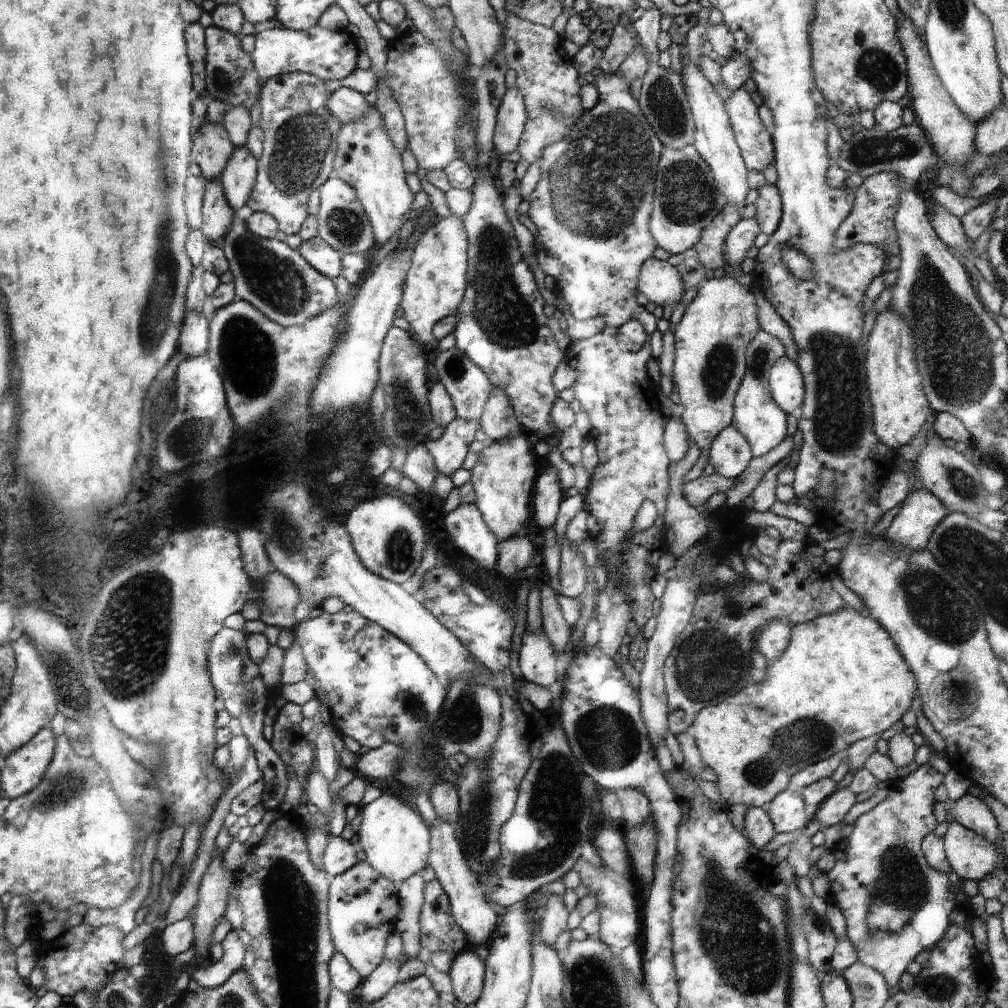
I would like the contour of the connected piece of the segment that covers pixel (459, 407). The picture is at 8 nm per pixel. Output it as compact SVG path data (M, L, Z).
M458 347L440 352L434 361L434 366L442 386L446 388L446 392L453 402L457 418L470 420L470 422L479 421L492 390L492 386L488 382L488 374L477 364L474 364Z

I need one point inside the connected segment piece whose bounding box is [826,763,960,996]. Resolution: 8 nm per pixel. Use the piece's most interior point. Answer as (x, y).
(883, 863)

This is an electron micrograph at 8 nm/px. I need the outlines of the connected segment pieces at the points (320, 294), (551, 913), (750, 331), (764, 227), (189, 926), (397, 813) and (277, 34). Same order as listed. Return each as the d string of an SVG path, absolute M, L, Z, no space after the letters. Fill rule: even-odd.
M246 207L237 212L230 232L223 239L235 276L238 298L249 301L271 321L286 327L308 324L322 312L329 311L338 300L330 277L322 276L298 250L290 248L284 241L276 238L266 240L250 232L246 224L248 215Z
M552 893L548 901L549 906L546 907L545 918L541 920L541 926L538 927L537 938L542 940L542 944L554 949L558 936L567 930L566 921L569 914L561 895Z
M726 277L704 280L698 287L696 297L686 307L679 324L674 330L674 346L676 348L674 360L674 380L678 386L680 404L684 406L684 413L678 418L682 420L689 433L689 438L696 442L700 450L710 450L718 435L726 426L733 424L732 404L734 394L740 390L742 378L745 378L746 348L750 340L756 338L760 331L760 317L756 314L756 300L738 280Z
M776 185L758 188L756 222L761 232L770 236L778 228L781 219L781 196Z
M193 917L164 926L162 943L170 956L179 957L188 952L196 943L196 925Z
M388 794L360 807L362 822L356 833L356 844L364 851L365 860L382 876L395 883L404 883L410 876L420 874L429 866L430 826L421 813Z
M316 24L303 31L295 31L287 28L266 28L255 35L254 50L251 52L252 62L258 74L259 80L266 82L276 76L282 76L293 72L316 74L323 81L326 80L346 80L358 72L358 64L362 64L362 40L358 40L359 35L354 35L346 29L330 30Z

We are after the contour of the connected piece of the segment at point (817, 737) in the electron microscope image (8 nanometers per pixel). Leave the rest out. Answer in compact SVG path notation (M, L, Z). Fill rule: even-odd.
M846 606L842 610L838 610L838 612L818 615L814 620L795 624L791 626L791 630L790 644L788 644L784 656L780 660L776 660L776 662L769 662L766 678L762 682L747 684L742 690L739 690L736 694L724 700L724 702L704 707L700 712L696 713L694 722L688 729L688 732L696 741L703 764L716 773L716 784L718 784L720 795L728 806L744 804L749 807L765 808L782 791L787 789L789 782L791 782L797 772L808 768L811 764L817 763L820 760L830 758L832 754L840 753L840 750L847 750L857 740L878 736L884 730L888 730L894 722L898 722L902 718L904 712L908 712L910 702L912 702L912 698L916 694L917 678L914 676L913 670L909 668L908 662L902 656L889 632L886 632L886 629L882 628L879 622L874 622L874 619L868 614L858 612L856 608Z

